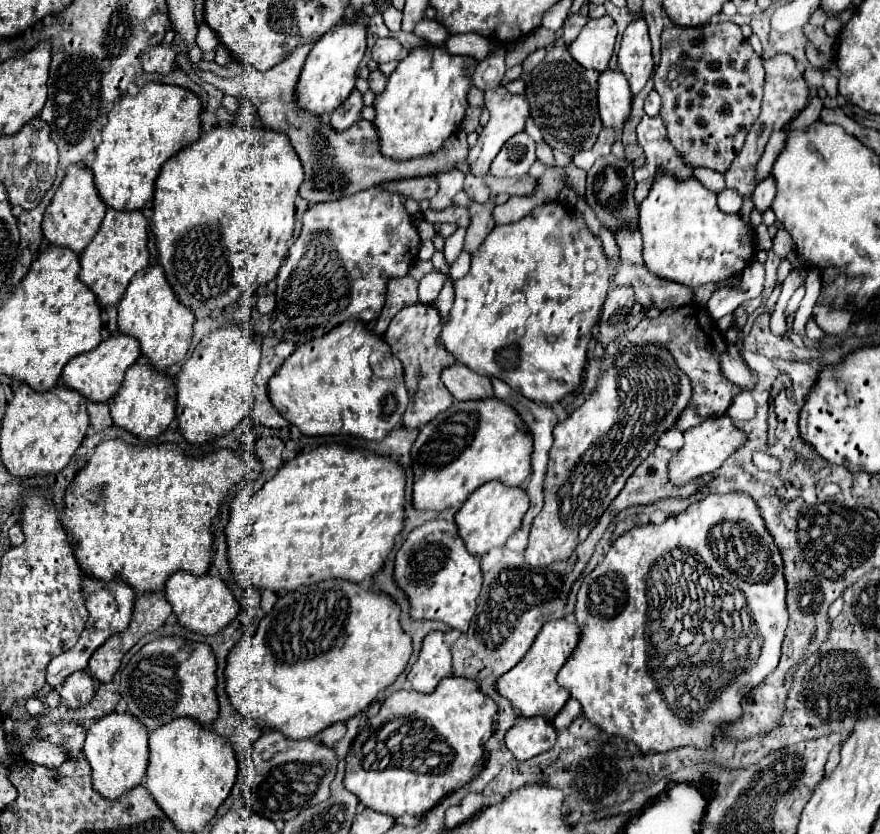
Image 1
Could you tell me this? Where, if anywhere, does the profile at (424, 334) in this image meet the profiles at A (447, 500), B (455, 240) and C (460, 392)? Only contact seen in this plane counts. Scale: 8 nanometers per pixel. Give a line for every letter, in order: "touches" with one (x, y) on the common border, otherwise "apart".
A: touches (437, 414)
B: apart
C: touches (444, 383)

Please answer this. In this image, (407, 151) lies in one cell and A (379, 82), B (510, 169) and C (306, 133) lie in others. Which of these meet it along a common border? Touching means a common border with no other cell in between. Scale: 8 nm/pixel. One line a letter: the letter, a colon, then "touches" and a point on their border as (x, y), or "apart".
A: touches (384, 87)
B: apart
C: touches (407, 158)

